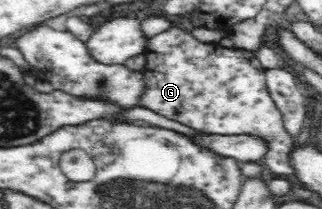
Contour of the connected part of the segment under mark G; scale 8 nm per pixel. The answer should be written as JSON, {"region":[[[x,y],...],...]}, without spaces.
{"region":[[[174,27],[165,33],[154,35],[147,42],[144,53],[146,64],[143,74],[146,80],[146,90],[143,92],[139,106],[145,107],[167,117],[179,121],[187,127],[197,129],[201,134],[209,135],[261,135],[269,139],[266,153],[267,167],[273,175],[296,175],[291,166],[292,149],[296,147],[295,138],[283,127],[281,112],[266,84],[265,68],[255,56],[255,52],[225,48],[215,43],[204,43],[197,40],[184,28]]]}

